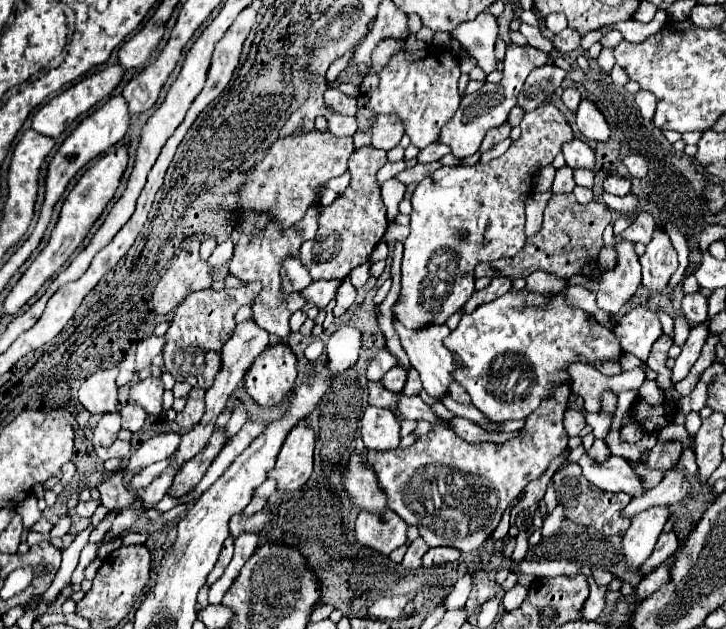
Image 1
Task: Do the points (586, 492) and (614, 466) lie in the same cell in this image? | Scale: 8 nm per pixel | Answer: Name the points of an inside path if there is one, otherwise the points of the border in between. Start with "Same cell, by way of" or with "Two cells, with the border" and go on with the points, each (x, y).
Two cells, with the border (579, 462), (583, 477), (589, 483), (593, 483), (593, 485), (596, 485), (603, 491), (623, 492), (632, 498)

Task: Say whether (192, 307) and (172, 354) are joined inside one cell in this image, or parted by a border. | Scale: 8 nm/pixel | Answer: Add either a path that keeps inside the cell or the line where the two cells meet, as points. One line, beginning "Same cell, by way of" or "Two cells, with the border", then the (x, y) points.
Same cell, by way of (183, 344)

